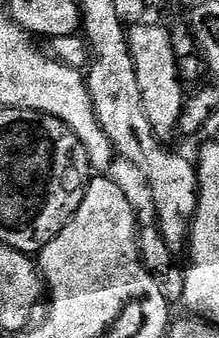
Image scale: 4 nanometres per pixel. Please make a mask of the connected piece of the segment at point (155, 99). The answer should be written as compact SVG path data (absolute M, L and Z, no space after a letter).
M136 24L127 29L128 49L134 58L134 70L138 74L138 90L142 90L142 102L146 106L146 118L154 126L154 134L168 142L177 135L180 115L186 99L182 83L182 68L172 45L172 32L156 24Z

